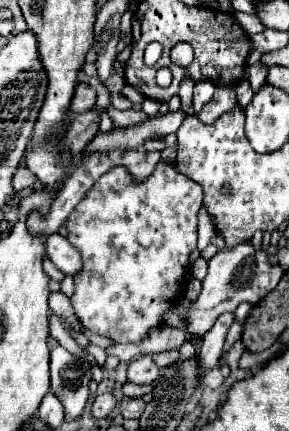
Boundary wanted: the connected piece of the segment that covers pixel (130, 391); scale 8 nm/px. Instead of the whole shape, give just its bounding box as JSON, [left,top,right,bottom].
[122,382,153,397]

